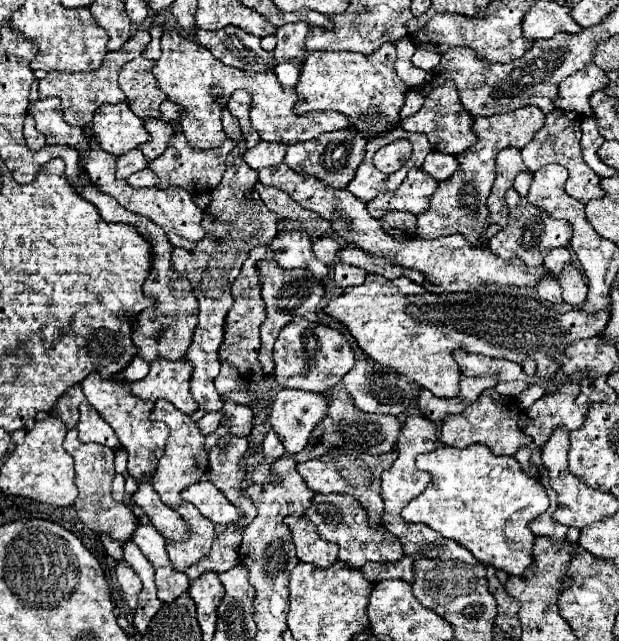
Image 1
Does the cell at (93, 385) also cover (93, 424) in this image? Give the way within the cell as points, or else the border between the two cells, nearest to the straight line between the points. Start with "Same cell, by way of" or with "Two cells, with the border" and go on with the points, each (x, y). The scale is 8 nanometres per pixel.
Two cells, with the border (85, 399), (92, 404), (98, 411), (98, 414), (110, 425), (123, 448)

